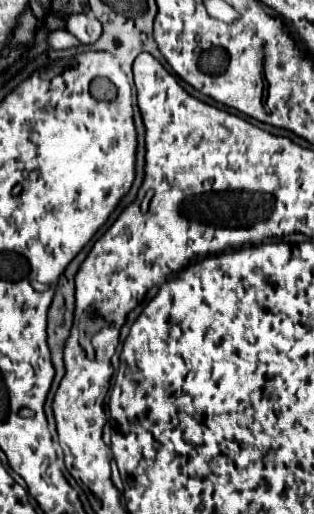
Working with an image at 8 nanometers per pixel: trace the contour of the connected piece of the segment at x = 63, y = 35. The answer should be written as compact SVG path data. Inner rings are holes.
M59 29L55 33L49 35L49 45L53 49L73 49L73 47L79 47L81 43L77 41L77 37L73 37L71 33L67 33L65 29Z

